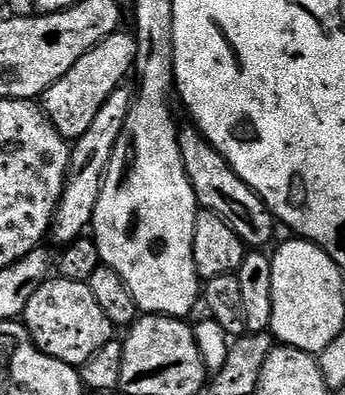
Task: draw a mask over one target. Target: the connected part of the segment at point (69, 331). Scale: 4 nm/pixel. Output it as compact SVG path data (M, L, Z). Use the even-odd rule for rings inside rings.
M59 277L49 278L36 290L34 297L30 297L22 322L37 349L77 369L114 335L112 323L106 313L102 313L88 284Z

